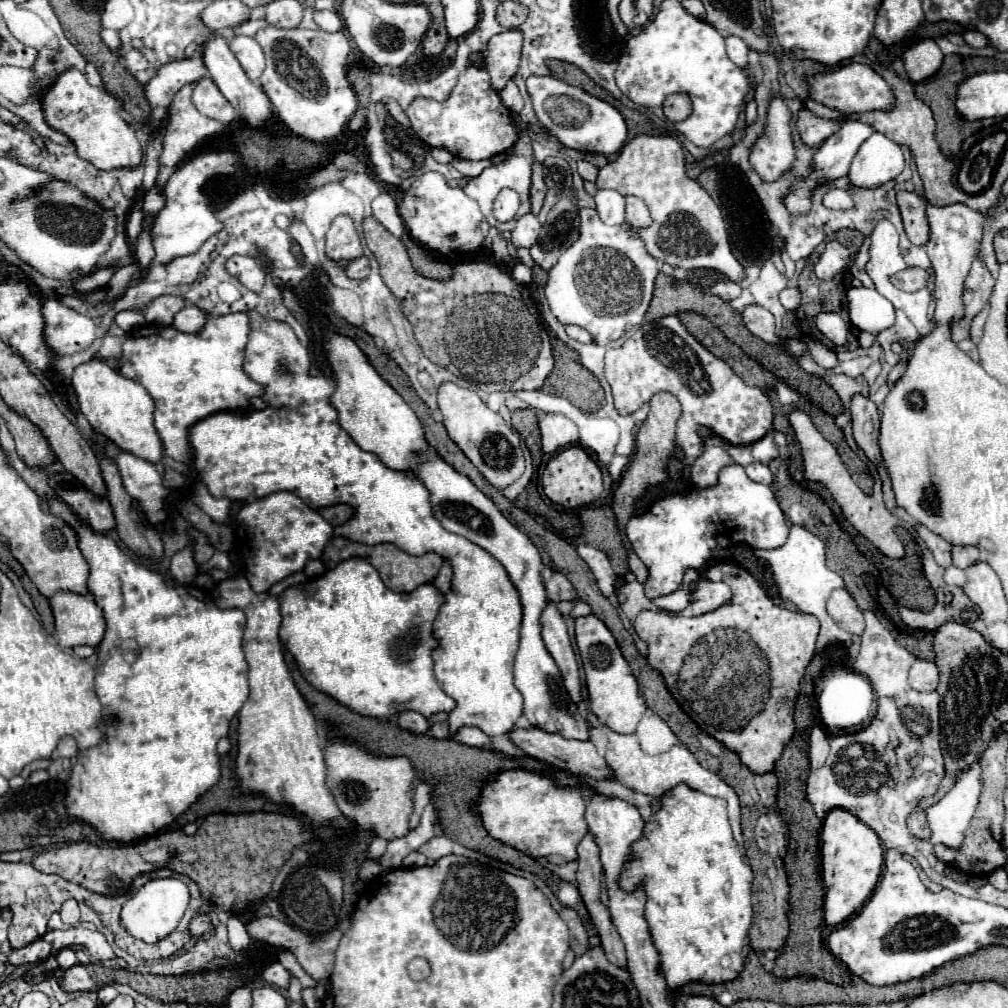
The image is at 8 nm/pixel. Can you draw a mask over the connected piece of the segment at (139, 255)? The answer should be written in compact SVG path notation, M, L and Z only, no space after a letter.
M144 221L144 231L138 237L138 245L134 251L134 257L140 261L142 271L148 269L152 257L154 257L154 247L152 247L152 239L150 239L150 229L152 229L152 221Z

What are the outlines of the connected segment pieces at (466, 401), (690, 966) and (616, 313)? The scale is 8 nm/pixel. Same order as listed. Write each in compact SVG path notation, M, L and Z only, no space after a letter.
M444 383L438 391L438 407L442 411L444 427L450 439L478 467L490 485L504 489L524 473L520 435L510 425L506 425L498 413L490 411L474 391L462 389L456 383Z
M684 783L668 789L668 793L660 797L660 809L644 825L644 837L632 845L630 861L624 863L618 885L628 893L630 881L638 881L638 885L646 891L644 917L650 927L654 947L660 955L658 969L666 979L670 999L674 999L676 989L690 982L719 984L732 981L740 975L744 967L746 937L754 915L750 901L752 879L754 873L732 837L724 799L704 795Z
M628 196L626 197L625 214L627 215L624 223L616 227L608 227L600 221L596 209L586 209L586 207L580 209L580 227L578 227L580 237L570 249L566 249L558 265L548 271L548 283L544 287L552 315L562 325L580 325L588 329L594 335L598 345L606 345L614 339L620 339L626 333L626 329L636 327L644 321L644 313L650 305L652 291L654 291L654 279L658 275L658 261L652 255L648 255L640 238L630 233L632 230L650 225L648 207L638 197Z

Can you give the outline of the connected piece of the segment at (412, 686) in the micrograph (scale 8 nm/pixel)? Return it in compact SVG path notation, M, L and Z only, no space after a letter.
M352 557L326 571L322 577L288 587L280 597L280 639L294 655L302 677L318 691L328 693L360 715L388 719L400 711L418 711L424 717L452 711L454 701L440 691L434 679L430 645L436 645L432 623L438 615L444 595L434 585L420 585L412 593L390 591L378 571L362 557Z

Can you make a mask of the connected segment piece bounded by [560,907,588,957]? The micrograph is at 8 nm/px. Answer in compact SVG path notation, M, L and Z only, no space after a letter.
M564 907L560 917L566 921L568 929L570 929L570 947L572 951L576 953L576 957L580 957L582 953L588 951L588 935L586 935L586 929L578 917L578 913L574 909L568 909Z

